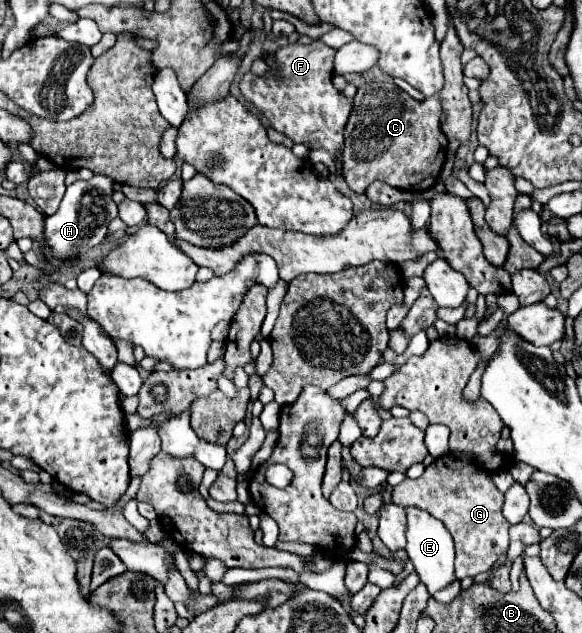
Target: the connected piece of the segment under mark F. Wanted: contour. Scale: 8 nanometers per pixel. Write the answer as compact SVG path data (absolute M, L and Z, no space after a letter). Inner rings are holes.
M323 41L309 45L291 43L273 53L275 67L267 67L265 75L245 73L239 83L243 99L265 117L269 127L285 133L293 143L303 143L309 149L329 151L333 161L343 151L343 133L353 107L353 99L345 97L343 91L333 85L333 55L335 49Z

